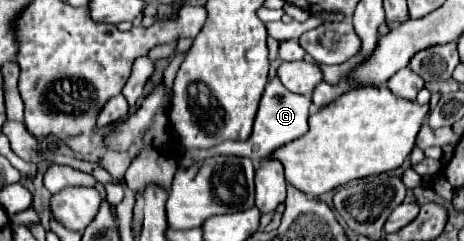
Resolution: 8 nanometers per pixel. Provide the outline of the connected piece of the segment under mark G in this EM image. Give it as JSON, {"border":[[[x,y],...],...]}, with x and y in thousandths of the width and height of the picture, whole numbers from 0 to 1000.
{"border":[[[588,328],[571,361],[571,386],[563,402],[558,461],[554,461],[537,577],[528,577],[528,585],[481,585],[455,618],[405,618],[390,664],[390,693],[397,701],[425,668],[438,668],[450,651],[450,639],[453,651],[459,643],[515,643],[515,651],[537,651],[545,668],[558,668],[558,660],[575,651],[584,627],[593,627],[597,610],[606,610],[606,602],[662,552],[666,444],[670,444],[666,402],[636,394],[636,386],[619,378],[610,353],[601,353],[601,328]]]}

